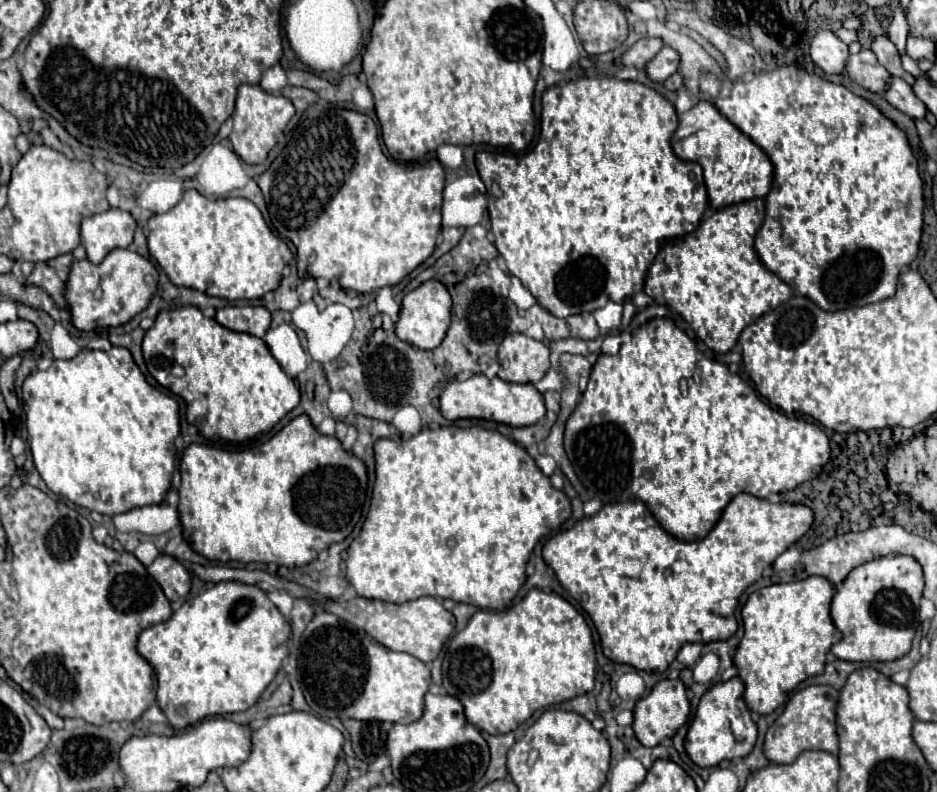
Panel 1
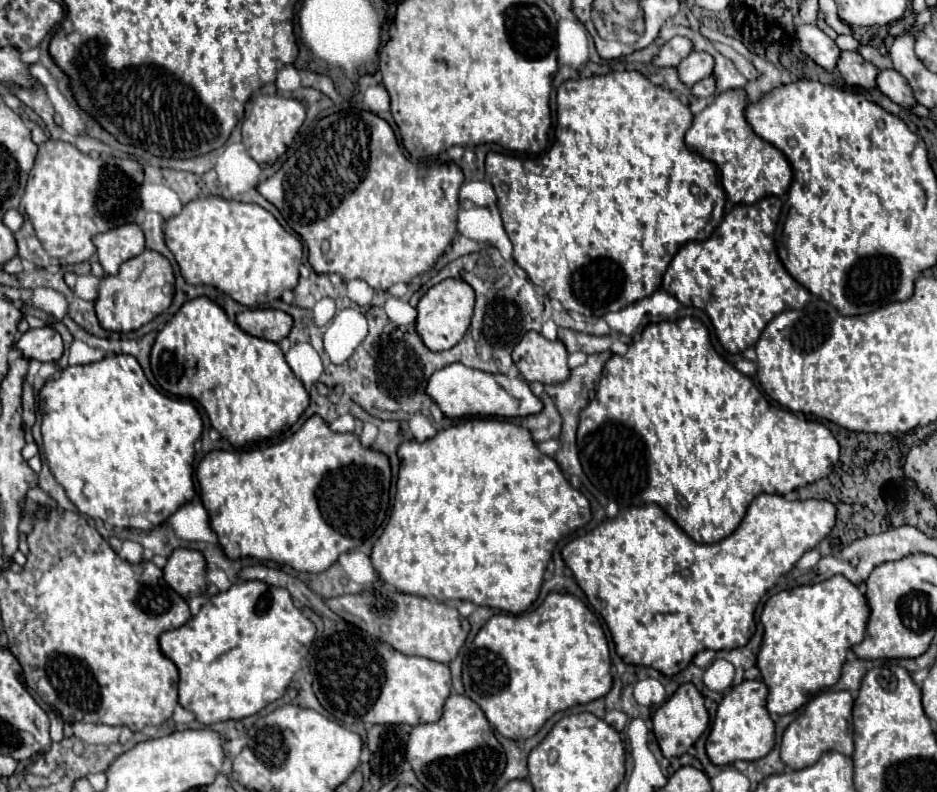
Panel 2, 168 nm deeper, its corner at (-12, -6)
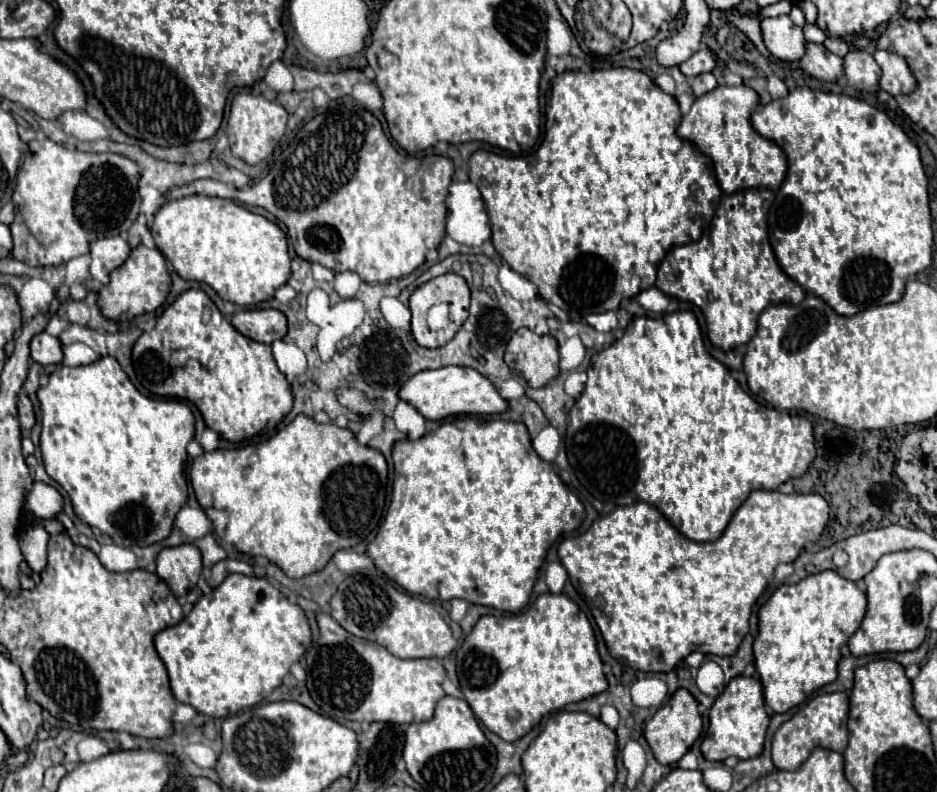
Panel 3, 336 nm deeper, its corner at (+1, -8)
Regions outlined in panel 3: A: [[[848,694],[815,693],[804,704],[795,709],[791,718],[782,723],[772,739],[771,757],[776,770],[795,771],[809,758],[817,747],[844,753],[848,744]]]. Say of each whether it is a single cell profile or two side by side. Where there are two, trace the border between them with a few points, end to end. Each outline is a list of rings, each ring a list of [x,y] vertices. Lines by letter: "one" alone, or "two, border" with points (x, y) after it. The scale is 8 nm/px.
A: one

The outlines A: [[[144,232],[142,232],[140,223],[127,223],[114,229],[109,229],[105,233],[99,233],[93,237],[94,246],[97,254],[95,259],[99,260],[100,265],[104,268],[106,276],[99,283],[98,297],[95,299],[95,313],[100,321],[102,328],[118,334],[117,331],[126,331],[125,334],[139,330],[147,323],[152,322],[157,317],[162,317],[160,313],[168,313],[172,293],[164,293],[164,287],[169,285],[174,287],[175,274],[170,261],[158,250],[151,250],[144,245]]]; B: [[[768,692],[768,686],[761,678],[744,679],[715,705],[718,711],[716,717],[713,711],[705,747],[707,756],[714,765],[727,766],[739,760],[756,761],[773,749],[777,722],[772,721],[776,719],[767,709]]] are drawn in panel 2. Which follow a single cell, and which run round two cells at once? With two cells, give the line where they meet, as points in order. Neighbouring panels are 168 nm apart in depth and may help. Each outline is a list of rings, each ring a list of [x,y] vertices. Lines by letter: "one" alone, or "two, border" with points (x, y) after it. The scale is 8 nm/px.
A: two, border (147, 248), (128, 258), (115, 274), (108, 274), (106, 276)
B: one

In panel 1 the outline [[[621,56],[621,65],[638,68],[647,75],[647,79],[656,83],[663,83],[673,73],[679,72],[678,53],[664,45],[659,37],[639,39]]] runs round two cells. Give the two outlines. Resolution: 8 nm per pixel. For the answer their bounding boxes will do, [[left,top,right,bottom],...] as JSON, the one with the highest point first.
[[619,37,664,71],[643,45,679,83]]

